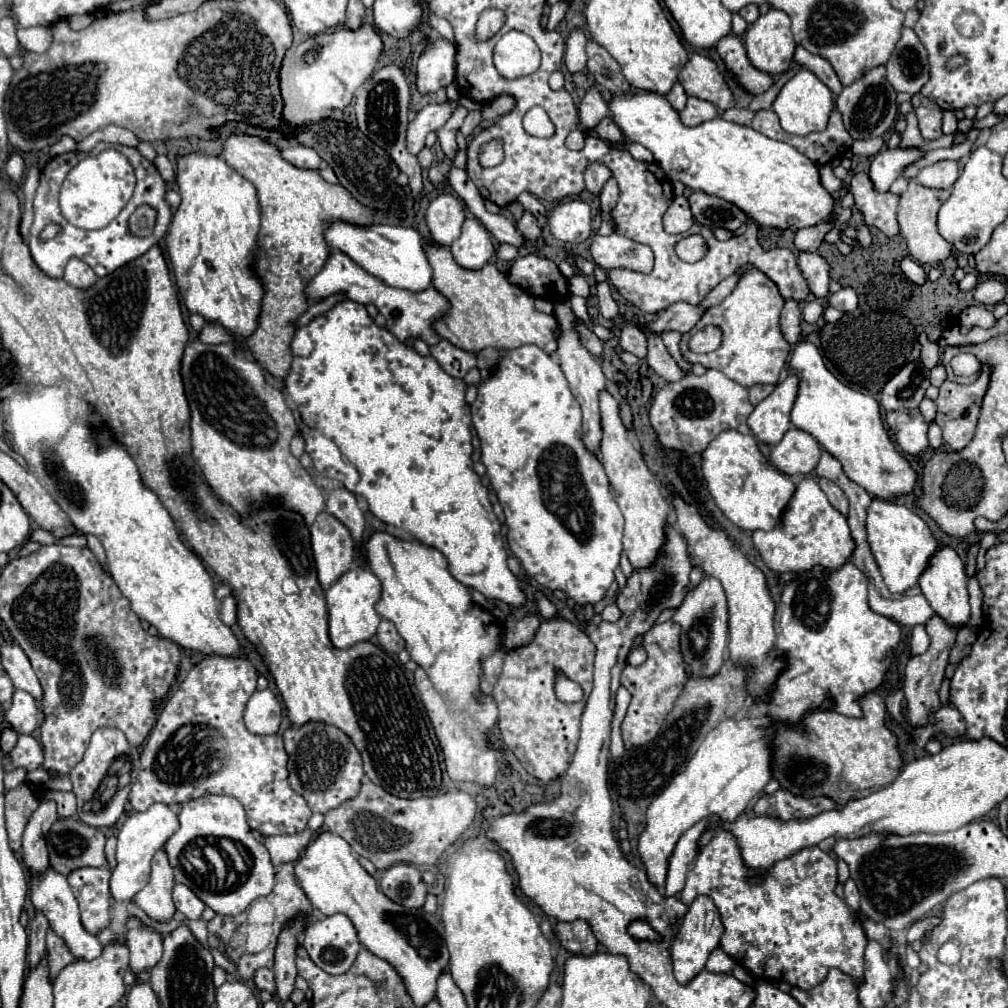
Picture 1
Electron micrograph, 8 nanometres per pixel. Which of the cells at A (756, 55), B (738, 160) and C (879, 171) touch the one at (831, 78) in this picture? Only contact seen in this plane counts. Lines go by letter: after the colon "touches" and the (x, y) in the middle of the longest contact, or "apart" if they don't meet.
A: touches (793, 54)
B: apart
C: apart

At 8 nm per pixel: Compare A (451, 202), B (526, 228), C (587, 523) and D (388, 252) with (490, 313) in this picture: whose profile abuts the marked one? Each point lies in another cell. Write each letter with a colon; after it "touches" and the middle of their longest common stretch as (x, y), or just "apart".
A: touches (440, 244)
B: apart
C: touches (530, 344)
D: touches (430, 266)

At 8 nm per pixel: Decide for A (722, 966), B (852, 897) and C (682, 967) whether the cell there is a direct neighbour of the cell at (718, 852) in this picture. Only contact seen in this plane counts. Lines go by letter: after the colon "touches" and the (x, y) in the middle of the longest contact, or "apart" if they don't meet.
A: touches (728, 954)
B: touches (848, 907)
C: touches (717, 911)

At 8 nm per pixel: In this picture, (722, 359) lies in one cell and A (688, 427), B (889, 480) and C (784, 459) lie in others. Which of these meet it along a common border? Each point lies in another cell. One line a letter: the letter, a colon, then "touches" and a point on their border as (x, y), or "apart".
A: touches (728, 377)
B: touches (788, 357)
C: apart

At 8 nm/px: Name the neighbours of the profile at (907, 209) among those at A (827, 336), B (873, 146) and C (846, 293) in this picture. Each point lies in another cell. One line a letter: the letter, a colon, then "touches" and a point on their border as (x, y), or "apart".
A: touches (904, 240)
B: apart
C: apart

